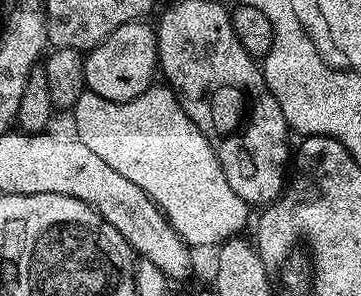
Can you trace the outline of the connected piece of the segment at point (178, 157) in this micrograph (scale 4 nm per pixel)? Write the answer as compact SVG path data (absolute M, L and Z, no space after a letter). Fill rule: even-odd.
M155 83L136 99L125 103L115 103L83 91L80 99L76 99L72 116L77 140L82 141L92 155L100 155L112 171L124 175L124 179L132 179L132 183L143 189L163 213L174 209L174 189L222 189L222 185L214 185L214 177L210 177L210 157L206 157L206 145L198 141L196 123L188 119L184 107L180 107L176 95L165 84Z

